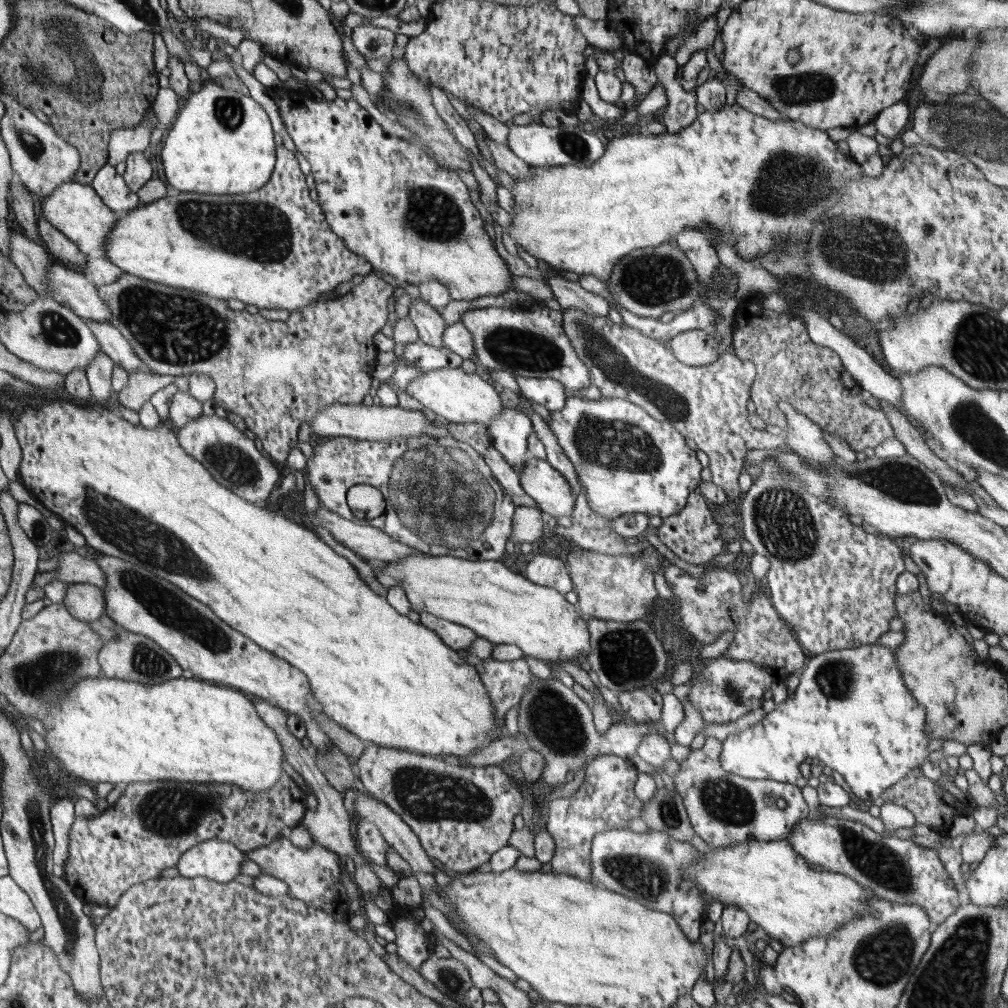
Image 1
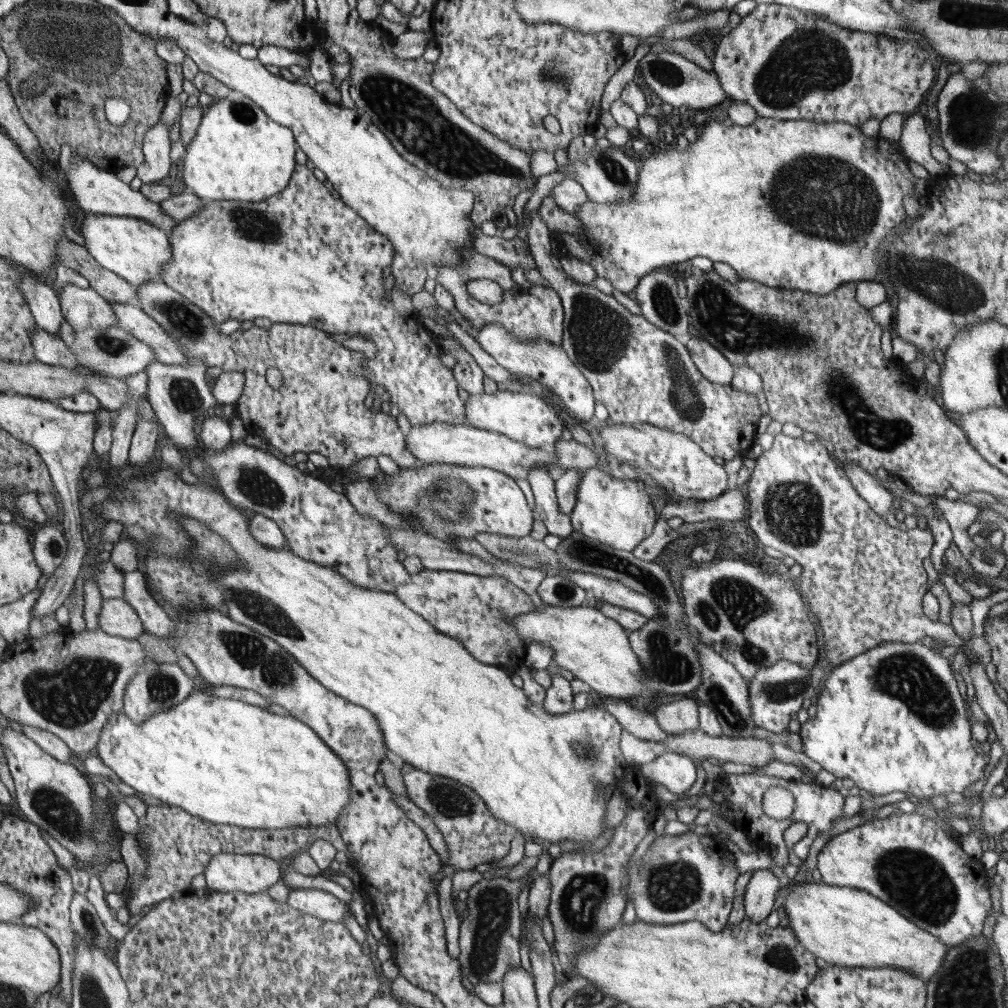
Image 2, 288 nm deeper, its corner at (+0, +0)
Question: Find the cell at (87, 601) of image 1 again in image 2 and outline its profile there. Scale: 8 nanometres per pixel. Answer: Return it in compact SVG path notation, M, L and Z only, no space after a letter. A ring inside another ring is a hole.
M101 598L101 608L97 616L99 616L99 630L117 638L135 640L145 630L139 614L135 612L135 608L125 604L125 600Z

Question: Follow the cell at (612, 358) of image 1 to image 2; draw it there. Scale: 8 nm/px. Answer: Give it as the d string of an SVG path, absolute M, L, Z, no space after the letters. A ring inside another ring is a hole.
M535 210L535 214L531 214L529 224L527 224L527 244L529 244L529 254L531 254L533 260L535 260L535 268L537 268L539 276L543 276L543 278L549 282L551 290L555 290L555 294L561 298L561 306L563 306L563 340L561 340L561 348L567 352L569 360L577 366L577 370L587 378L587 382L591 384L595 402L601 402L601 404L607 408L609 418L611 418L615 424L633 424L633 422L635 422L635 424L641 424L641 422L649 422L651 426L685 434L685 436L687 436L689 440L693 440L709 458L715 460L715 456L717 456L717 462L729 462L729 460L733 460L733 458L747 458L747 452L749 452L751 446L755 444L755 438L757 438L757 430L755 430L755 428L757 428L757 420L759 420L759 416L761 416L761 410L759 410L759 406L757 406L755 396L753 396L753 394L747 394L747 392L741 392L741 390L733 390L729 384L719 386L719 384L715 384L715 382L709 382L707 378L703 378L703 374L701 374L701 372L697 370L697 366L693 364L693 360L691 360L687 348L685 348L683 344L679 344L679 342L673 338L673 334L667 334L665 330L659 330L657 326L653 326L651 322L647 322L641 314L637 314L637 316L631 314L627 308L623 308L621 304L617 304L617 302L613 300L613 296L607 296L607 294L599 292L593 284L589 284L589 286L587 286L587 284L579 284L579 282L575 282L573 278L565 276L565 272L563 272L561 264L559 264L559 258L555 258L555 256L551 254L549 234L551 234L551 232L549 232L547 224L541 220L541 216L539 216L537 210Z

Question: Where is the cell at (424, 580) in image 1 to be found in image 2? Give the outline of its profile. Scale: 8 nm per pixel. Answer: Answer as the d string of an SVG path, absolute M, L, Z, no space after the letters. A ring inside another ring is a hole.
M535 608L529 614L517 614L511 620L511 626L517 628L517 634L523 642L541 642L551 646L553 664L573 672L573 676L591 686L591 694L621 698L631 704L649 704L657 698L641 680L645 678L643 666L639 664L637 654L631 650L629 634L615 620L599 614L597 608Z

